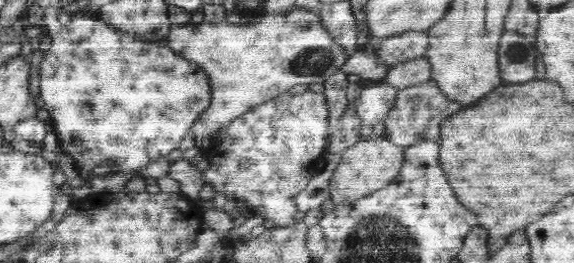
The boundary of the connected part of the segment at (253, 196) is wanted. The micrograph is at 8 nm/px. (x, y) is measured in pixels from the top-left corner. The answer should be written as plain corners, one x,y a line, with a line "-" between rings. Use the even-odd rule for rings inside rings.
307,90
305,93
292,95
284,92
244,113
218,131
219,147
207,153
211,163
204,171
204,181
212,183
217,191
231,199
244,200
252,212
268,217
276,226
289,225
293,223
295,213
299,210
295,195
307,187
310,176
319,169
325,154
328,153
331,126
330,105
325,93

